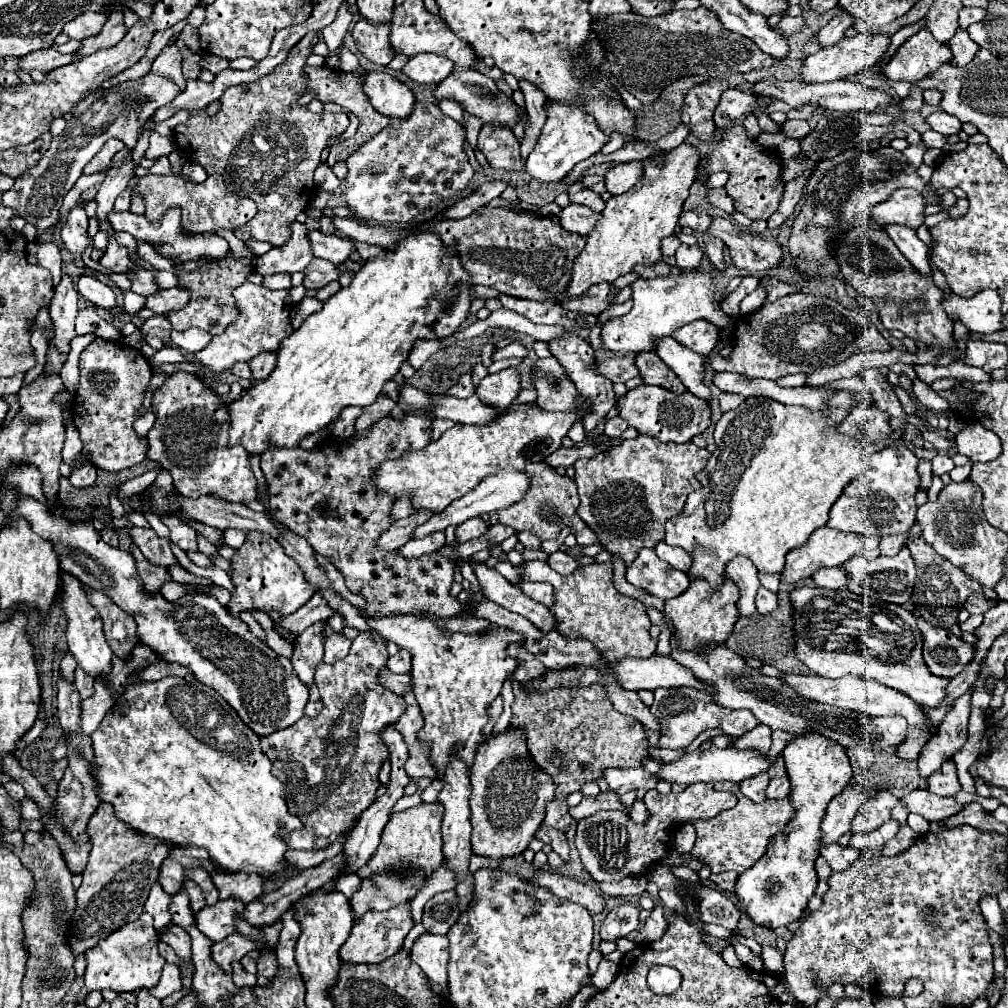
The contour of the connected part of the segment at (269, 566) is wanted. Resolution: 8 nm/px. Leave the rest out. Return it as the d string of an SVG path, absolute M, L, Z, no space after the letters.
M248 532L246 542L232 558L232 582L234 592L232 600L226 606L232 616L238 616L242 610L278 610L284 616L296 612L300 606L304 606L310 596L314 594L314 588L310 588L310 582L306 576L302 576L302 568L282 552L282 546L268 534L262 532Z

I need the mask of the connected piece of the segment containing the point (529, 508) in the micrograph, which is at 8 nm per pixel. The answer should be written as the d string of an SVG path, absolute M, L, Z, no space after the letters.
M546 462L538 464L526 464L524 472L530 478L530 488L524 494L524 498L504 510L498 510L500 524L514 528L516 532L532 532L540 540L550 540L558 536L562 528L570 528L576 534L578 544L594 544L598 542L594 532L578 518L576 508L578 508L578 494L576 494L576 482L568 476L560 476L554 468L550 468Z

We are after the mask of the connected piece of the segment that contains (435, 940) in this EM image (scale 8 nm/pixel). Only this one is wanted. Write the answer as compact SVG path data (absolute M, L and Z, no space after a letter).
M424 932L416 938L410 958L424 970L430 982L434 982L440 988L448 988L448 974L446 974L446 962L448 962L448 938L446 936L434 936Z

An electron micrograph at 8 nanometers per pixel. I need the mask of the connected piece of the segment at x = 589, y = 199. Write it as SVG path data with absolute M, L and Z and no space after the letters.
M584 188L584 190L576 192L576 194L570 194L570 202L572 204L584 204L584 206L592 208L594 212L602 212L604 210L604 200L600 198L600 194L596 194L590 188Z

